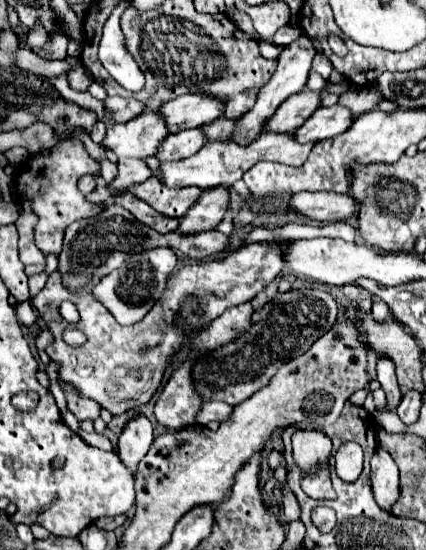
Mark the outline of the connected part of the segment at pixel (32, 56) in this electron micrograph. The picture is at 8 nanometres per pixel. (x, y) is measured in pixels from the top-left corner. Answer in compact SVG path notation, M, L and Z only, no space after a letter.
M20 49L16 53L16 65L22 71L32 71L38 75L60 75L60 73L68 73L70 65L66 59L62 61L46 61L42 57L38 57L36 53L32 53L30 49Z

